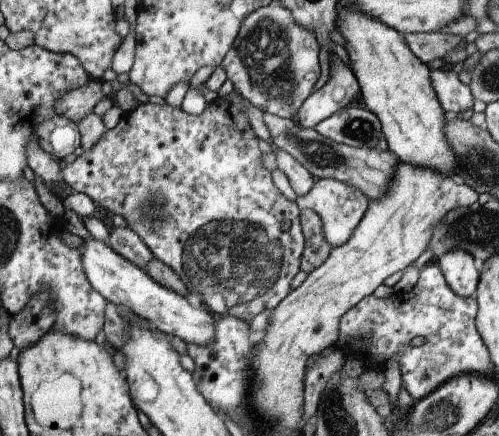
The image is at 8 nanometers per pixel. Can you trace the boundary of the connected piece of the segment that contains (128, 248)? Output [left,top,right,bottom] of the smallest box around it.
[108,227,153,269]

